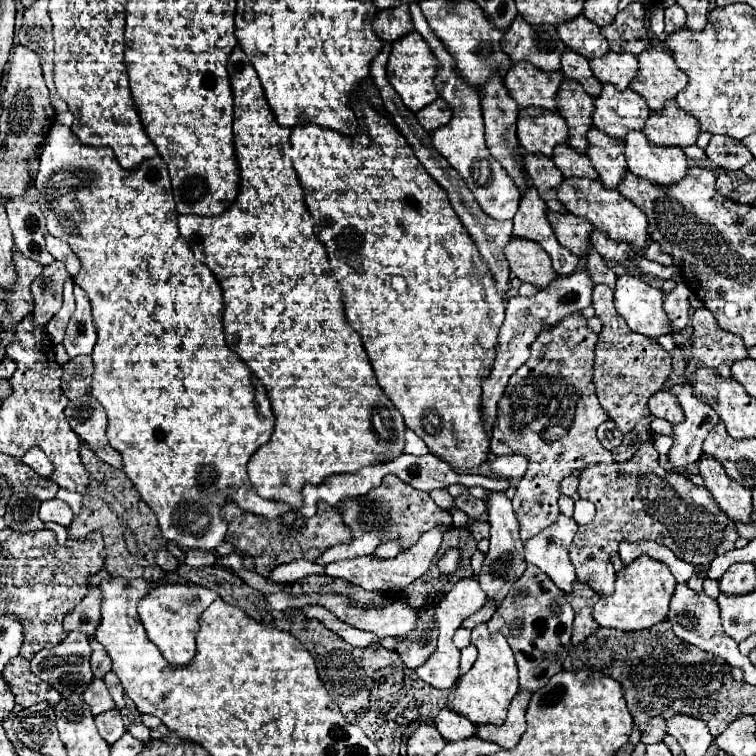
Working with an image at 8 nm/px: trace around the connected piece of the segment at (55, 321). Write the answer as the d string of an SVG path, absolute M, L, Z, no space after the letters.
M68 279L64 283L64 305L62 309L48 321L46 325L46 331L48 335L52 337L54 343L60 343L64 339L64 331L68 327L68 319L72 317L72 311L74 311L74 295L72 295L72 279Z

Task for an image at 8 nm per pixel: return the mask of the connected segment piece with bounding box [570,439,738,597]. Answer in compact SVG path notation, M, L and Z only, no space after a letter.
M652 439L642 443L630 461L596 465L580 471L578 495L580 499L594 503L596 517L592 523L578 527L574 541L570 543L570 559L576 567L578 581L588 589L592 589L594 593L598 593L600 597L608 597L614 591L616 575L612 573L612 555L618 553L618 543L622 543L624 539L628 539L630 543L656 541L672 549L676 557L694 565L710 565L712 559L734 549L734 543L738 539L736 523L724 515L724 511L716 505L712 493L706 487L696 487L686 475L664 471L664 467L658 463L658 451Z

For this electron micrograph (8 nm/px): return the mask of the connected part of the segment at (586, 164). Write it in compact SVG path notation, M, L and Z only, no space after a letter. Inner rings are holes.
M558 145L552 155L556 167L562 171L562 175L568 177L586 177L586 179L598 179L596 169L592 167L590 159L586 155L576 153L570 145Z

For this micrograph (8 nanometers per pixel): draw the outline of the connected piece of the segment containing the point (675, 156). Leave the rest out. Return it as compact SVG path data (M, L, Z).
M632 131L624 139L628 169L650 183L678 183L688 173L688 159L678 147L656 147L642 131Z

